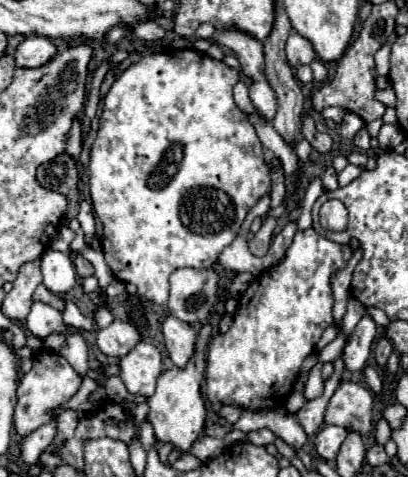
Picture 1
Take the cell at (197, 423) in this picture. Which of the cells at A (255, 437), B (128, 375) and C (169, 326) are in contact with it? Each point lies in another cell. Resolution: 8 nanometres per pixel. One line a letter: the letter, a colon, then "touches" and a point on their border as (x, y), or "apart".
A: apart
B: touches (156, 382)
C: touches (192, 353)

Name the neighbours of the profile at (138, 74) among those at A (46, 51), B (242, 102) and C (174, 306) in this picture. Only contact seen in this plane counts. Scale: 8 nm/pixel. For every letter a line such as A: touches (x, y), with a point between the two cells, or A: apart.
A: apart
B: touches (233, 96)
C: touches (179, 268)

